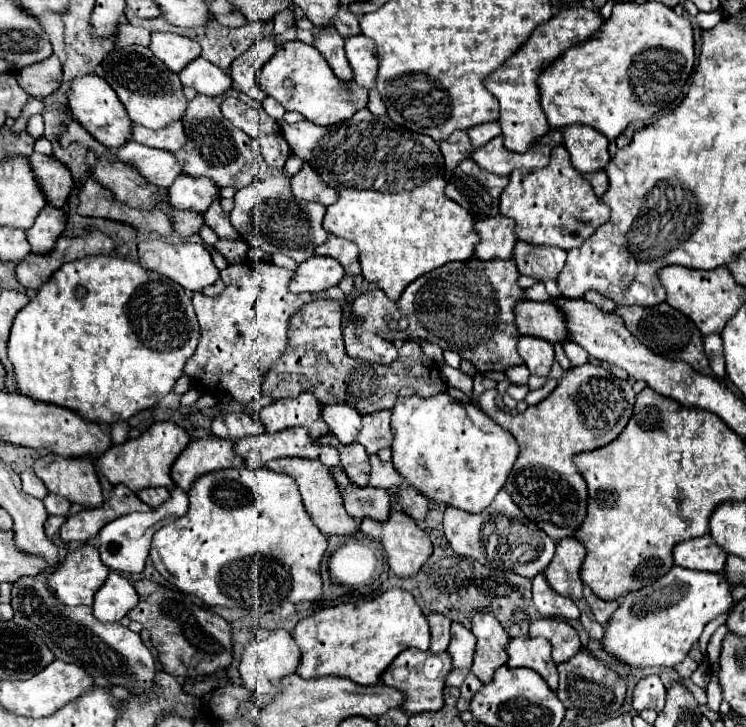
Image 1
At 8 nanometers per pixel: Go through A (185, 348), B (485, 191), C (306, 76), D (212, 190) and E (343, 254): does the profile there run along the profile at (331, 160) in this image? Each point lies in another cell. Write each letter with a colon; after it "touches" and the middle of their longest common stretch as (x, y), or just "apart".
A: apart
B: touches (457, 202)
C: touches (335, 123)
D: apart
E: touches (349, 240)

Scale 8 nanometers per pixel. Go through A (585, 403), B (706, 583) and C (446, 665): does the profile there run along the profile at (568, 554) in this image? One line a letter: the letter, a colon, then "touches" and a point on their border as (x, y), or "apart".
A: touches (565, 536)
B: touches (603, 632)
C: apart

